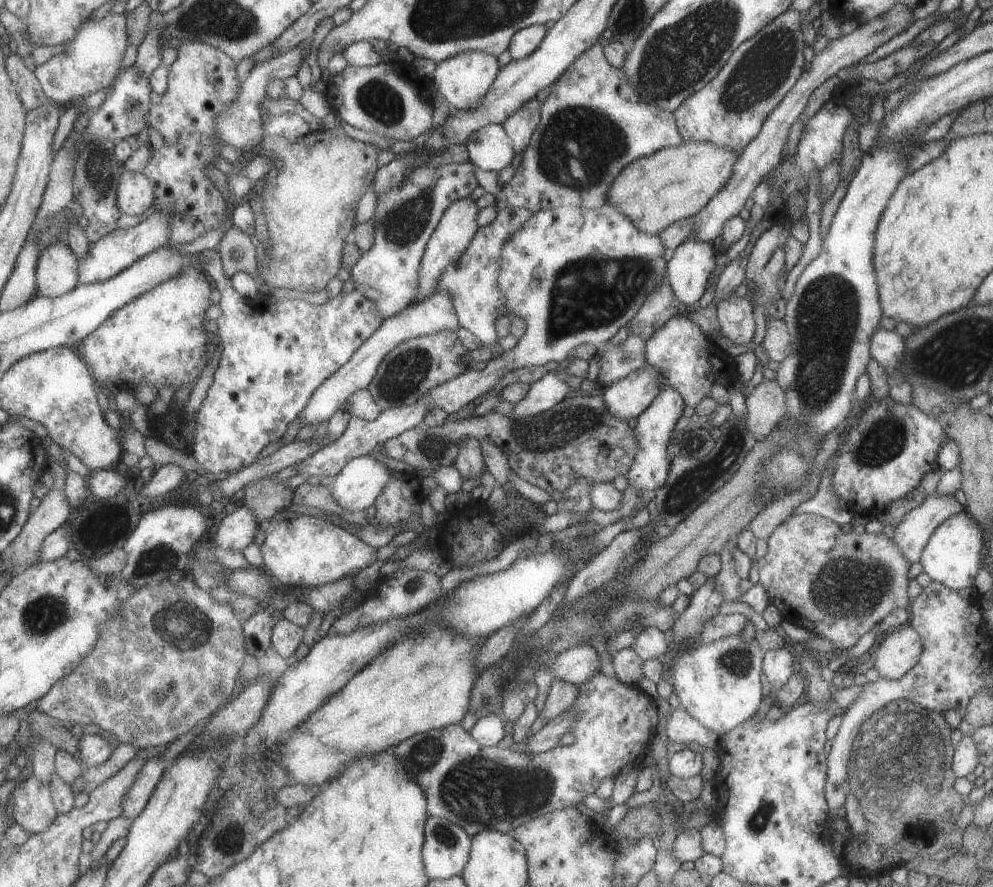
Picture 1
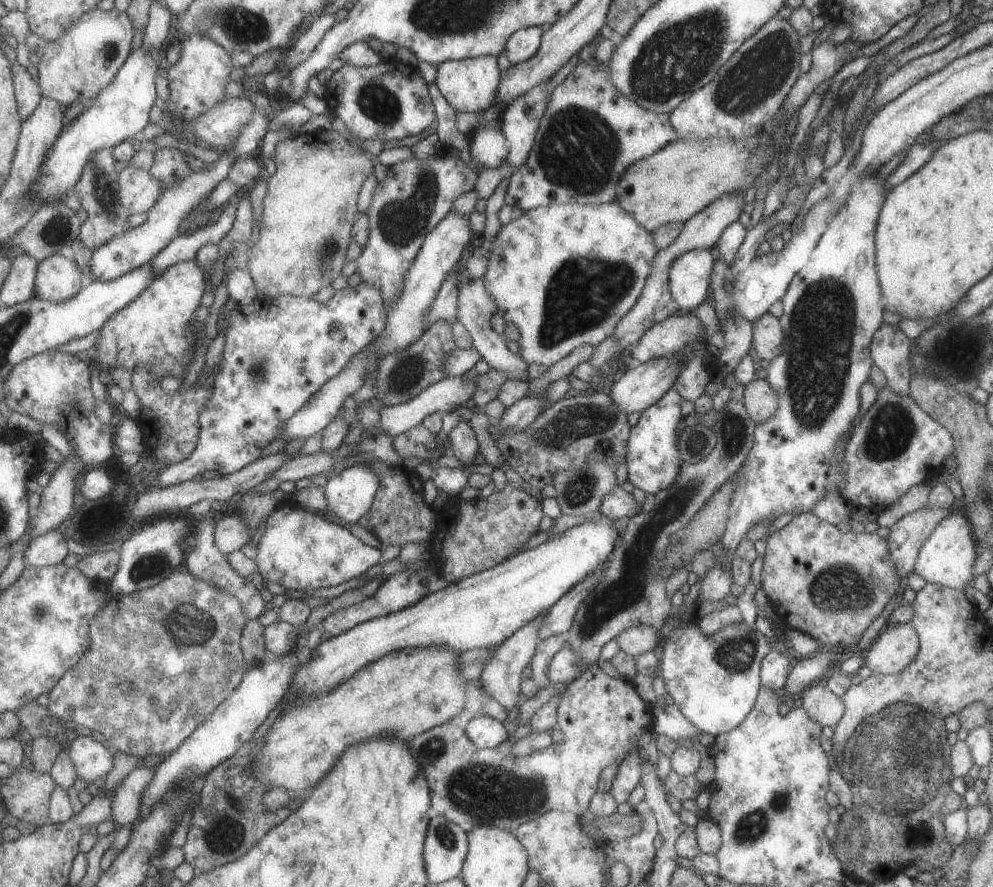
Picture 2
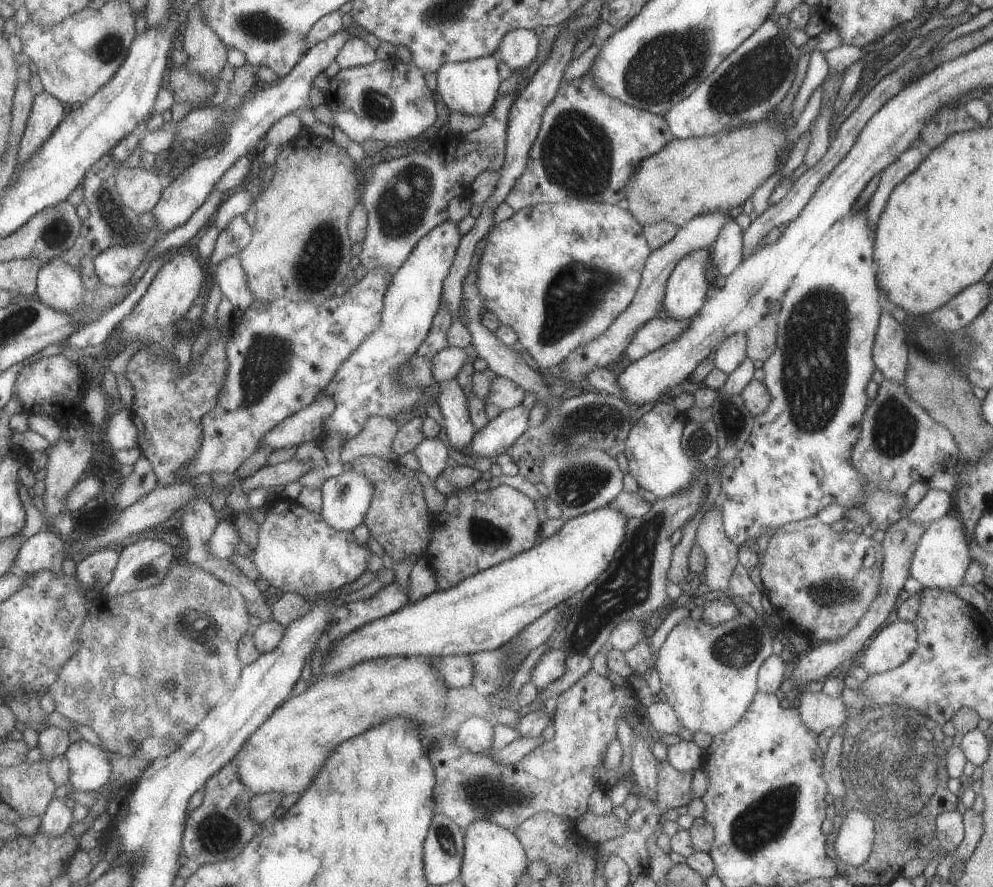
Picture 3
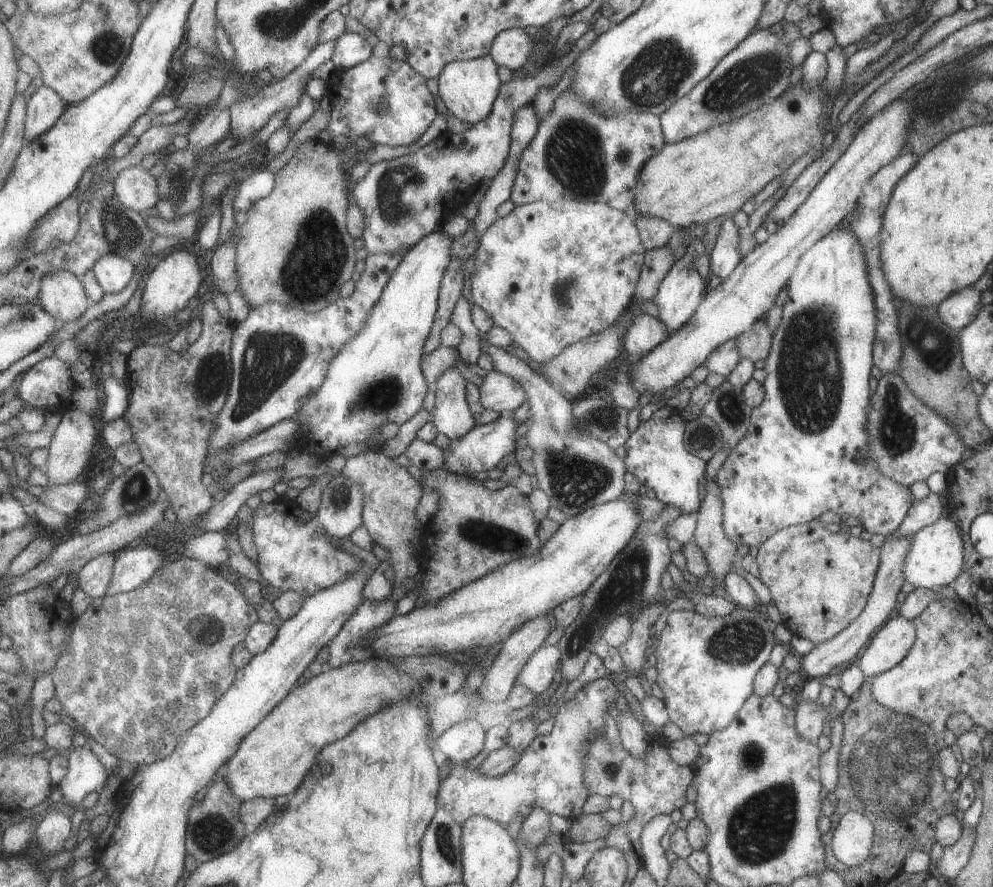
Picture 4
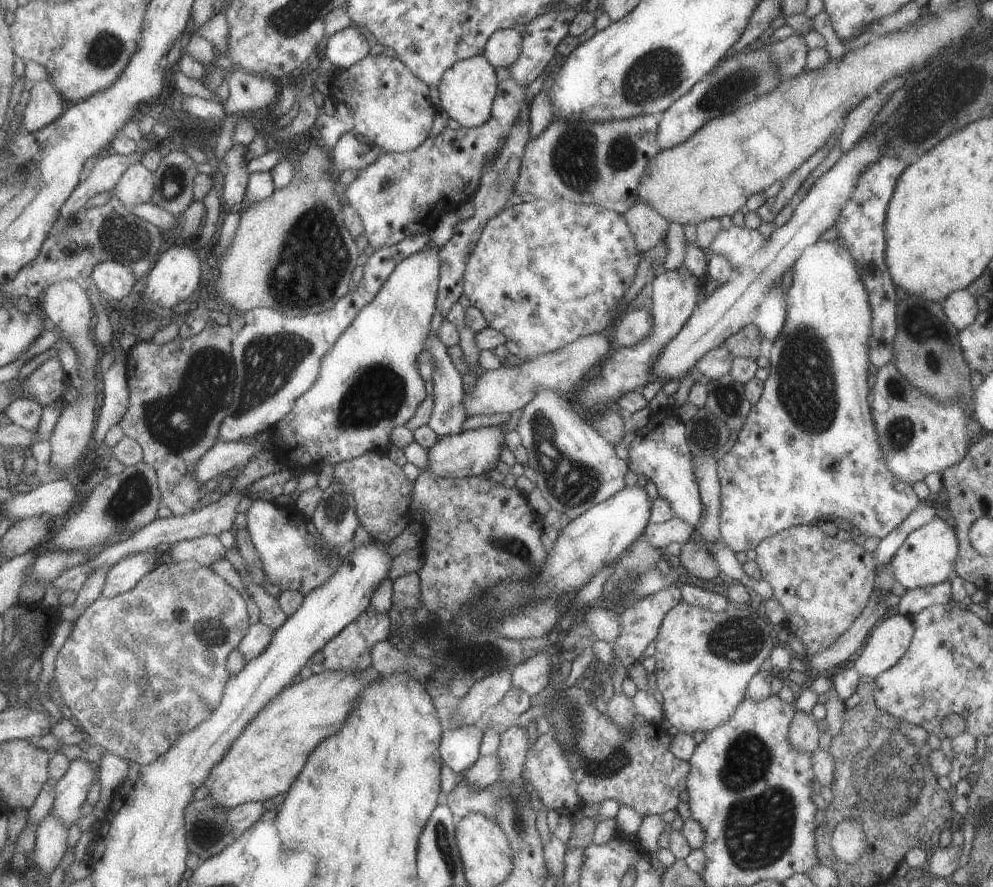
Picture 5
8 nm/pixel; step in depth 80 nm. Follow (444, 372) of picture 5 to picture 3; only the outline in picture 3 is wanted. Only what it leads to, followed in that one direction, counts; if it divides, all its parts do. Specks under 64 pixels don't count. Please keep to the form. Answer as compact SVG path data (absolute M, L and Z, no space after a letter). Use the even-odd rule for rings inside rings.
M455 379L442 381L437 398L439 411L443 416L443 428L447 437L448 448L465 453L475 434L466 408L463 390Z

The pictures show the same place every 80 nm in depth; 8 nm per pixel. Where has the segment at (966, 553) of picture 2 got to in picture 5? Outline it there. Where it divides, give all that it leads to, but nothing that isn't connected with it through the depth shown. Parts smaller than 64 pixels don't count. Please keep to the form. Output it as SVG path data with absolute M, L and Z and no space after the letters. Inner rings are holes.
M935 516L923 526L913 529L894 552L890 560L893 576L906 589L949 581L954 574L957 551L958 540L953 526Z

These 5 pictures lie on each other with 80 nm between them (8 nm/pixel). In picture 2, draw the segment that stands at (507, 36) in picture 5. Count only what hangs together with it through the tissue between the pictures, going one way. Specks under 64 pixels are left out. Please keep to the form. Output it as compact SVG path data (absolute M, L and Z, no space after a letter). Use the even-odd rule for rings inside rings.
M528 27L513 32L505 42L503 53L511 65L529 60L535 55L542 36L541 28Z

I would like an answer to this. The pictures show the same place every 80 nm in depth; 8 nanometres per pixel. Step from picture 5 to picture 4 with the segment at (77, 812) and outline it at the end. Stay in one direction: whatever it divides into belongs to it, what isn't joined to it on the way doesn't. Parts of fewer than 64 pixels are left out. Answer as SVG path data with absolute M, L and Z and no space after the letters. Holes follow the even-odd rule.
M88 745L72 747L69 774L63 779L61 792L69 806L76 808L81 800L107 782L110 770L101 762L99 755Z

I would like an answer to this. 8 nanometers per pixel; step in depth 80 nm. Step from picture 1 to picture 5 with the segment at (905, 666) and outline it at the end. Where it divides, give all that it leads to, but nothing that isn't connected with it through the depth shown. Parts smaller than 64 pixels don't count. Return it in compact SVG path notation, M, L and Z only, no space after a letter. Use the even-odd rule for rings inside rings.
M898 613L882 618L854 657L852 667L859 676L875 678L891 668L905 654L913 631L910 617Z

